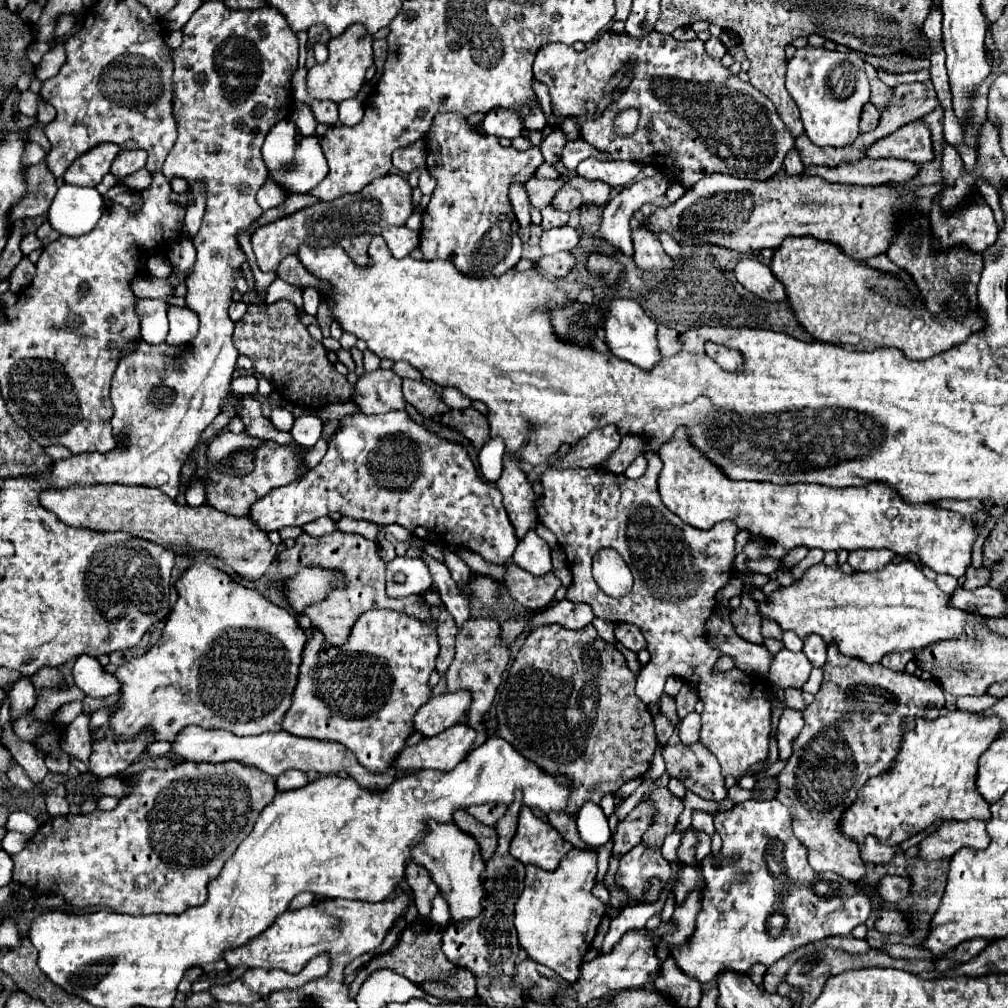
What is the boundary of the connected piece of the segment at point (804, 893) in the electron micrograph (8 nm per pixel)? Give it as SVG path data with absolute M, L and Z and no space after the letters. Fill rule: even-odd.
M776 799L742 801L728 811L716 813L714 827L724 845L716 855L718 865L714 865L712 855L702 859L706 887L696 931L680 949L670 947L680 969L702 983L712 981L722 969L746 973L754 963L772 965L808 943L834 935L850 935L854 927L870 917L872 897L896 905L910 895L910 877L884 875L872 889L836 873L816 873L808 865L808 851L792 833L790 811ZM728 855L736 855L738 861L734 865L728 863ZM740 871L750 873L746 885L726 889L724 883ZM820 881L830 885L826 897L814 891L814 885Z

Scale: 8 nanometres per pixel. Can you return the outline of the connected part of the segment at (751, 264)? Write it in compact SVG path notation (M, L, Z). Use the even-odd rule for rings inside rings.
M740 259L734 275L738 283L742 283L750 293L766 299L766 301L786 301L784 285L774 277L770 267L766 267L758 259Z

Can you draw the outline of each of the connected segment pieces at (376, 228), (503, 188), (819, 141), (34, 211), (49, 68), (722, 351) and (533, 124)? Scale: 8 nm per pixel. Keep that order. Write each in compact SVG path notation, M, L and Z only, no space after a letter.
M388 173L388 177L372 181L372 185L364 189L364 193L350 193L338 197L336 201L316 203L312 207L296 211L296 215L288 215L274 223L258 227L252 235L252 249L256 253L256 261L262 273L276 273L280 261L288 255L298 255L302 243L312 247L342 245L342 249L358 267L366 267L370 261L368 245L372 237L380 235L388 227L404 227L412 213L412 187L402 175Z
M440 113L432 119L432 129L426 133L426 169L436 179L436 189L424 211L422 231L420 231L420 251L426 261L446 259L464 275L472 277L494 277L512 269L522 255L522 241L518 237L518 221L512 213L512 203L508 199L510 181L526 181L534 175L544 157L538 147L528 151L516 151L514 147L502 147L498 137L480 133L468 123L460 113Z
M812 45L796 49L788 61L786 89L796 101L806 135L814 145L846 147L860 135L858 121L862 107L870 101L870 83L864 71L864 59L856 51L830 51Z
M46 159L40 161L40 165L32 165L28 169L28 195L12 209L10 217L26 219L26 217L46 215L56 191L58 191L56 177L48 173Z
M56 41L52 45L52 49L42 57L42 61L40 61L38 69L36 69L36 77L40 77L40 81L46 81L46 79L54 77L60 71L64 61L66 61L64 45L62 45L62 41Z
M708 343L704 345L704 351L708 353L708 357L712 357L724 371L742 371L744 367L744 357L738 349L726 347L726 345L716 345L716 343Z
M538 105L534 107L534 113L530 117L524 117L524 125L526 125L526 129L538 129L538 131L542 131L546 127L546 117Z

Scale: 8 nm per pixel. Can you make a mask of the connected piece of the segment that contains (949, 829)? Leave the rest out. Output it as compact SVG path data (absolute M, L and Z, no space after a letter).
M970 819L970 821L946 821L940 829L928 835L922 845L922 859L936 861L936 859L950 859L962 847L986 849L990 837L986 833L986 821Z

